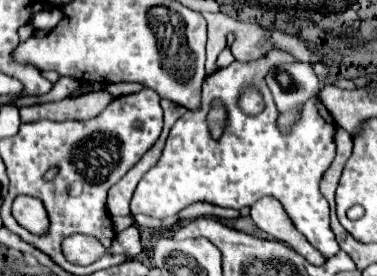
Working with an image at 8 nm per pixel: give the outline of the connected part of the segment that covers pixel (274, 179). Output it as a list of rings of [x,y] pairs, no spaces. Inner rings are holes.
[[[270,50],[256,62],[232,62],[228,68],[206,76],[202,86],[202,108],[198,112],[184,114],[180,122],[174,124],[164,146],[162,160],[150,172],[146,172],[136,186],[130,212],[164,218],[178,214],[194,202],[210,202],[240,210],[244,206],[252,206],[256,200],[260,200],[260,196],[272,196],[282,202],[282,208],[292,220],[294,228],[304,234],[318,252],[322,252],[326,258],[332,258],[340,246],[330,230],[330,208],[326,198],[320,194],[318,184],[336,156],[334,118],[320,98],[314,96],[308,100],[300,124],[296,124],[288,136],[282,136],[276,128],[278,110],[264,80],[266,72],[276,64],[294,62],[298,60],[288,52]],[[244,82],[252,82],[266,100],[266,108],[260,116],[248,118],[236,106],[236,96]],[[214,100],[220,100],[226,110],[226,124],[220,140],[210,138],[208,112],[212,110]]]

